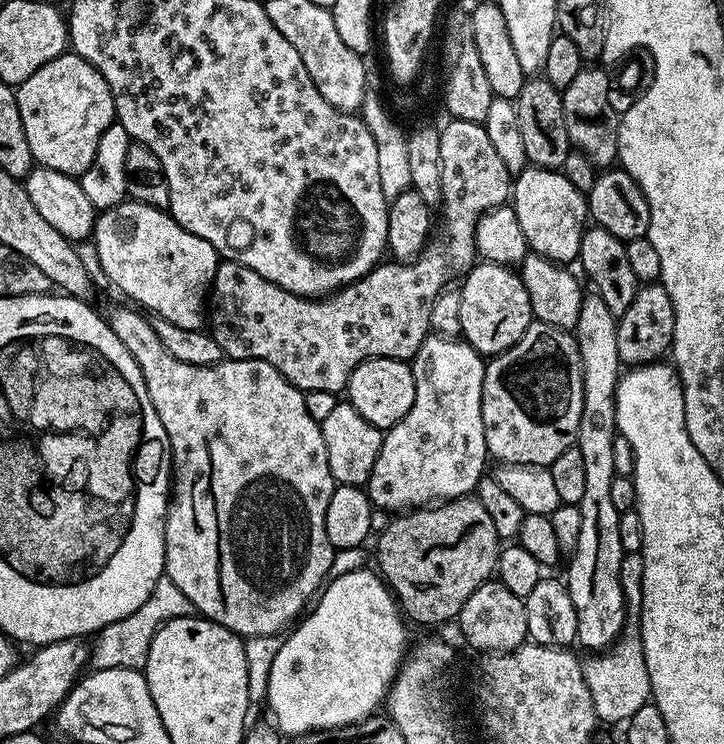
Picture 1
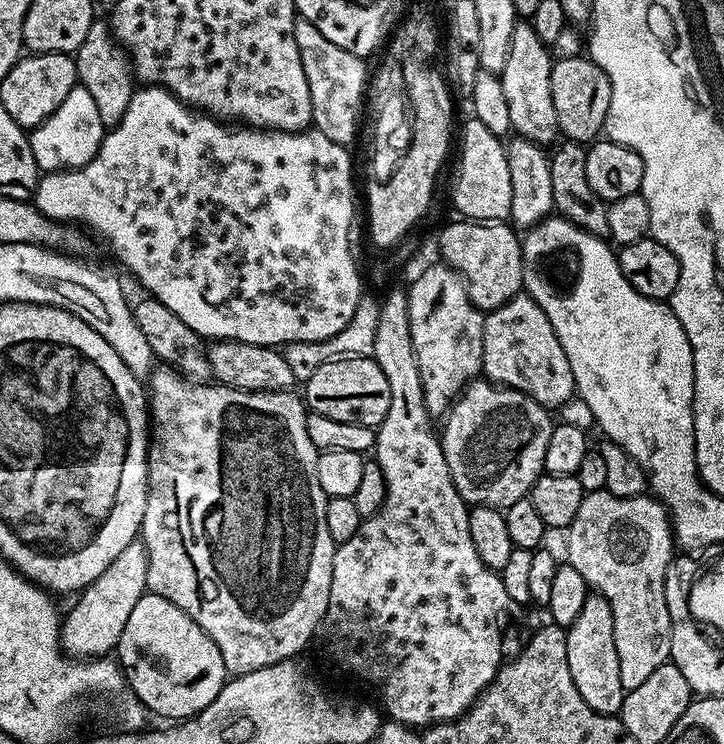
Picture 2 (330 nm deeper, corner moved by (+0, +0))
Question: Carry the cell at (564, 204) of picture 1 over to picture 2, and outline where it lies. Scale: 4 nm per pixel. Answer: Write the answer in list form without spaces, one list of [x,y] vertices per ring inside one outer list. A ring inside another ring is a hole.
[[[517,22],[512,35],[510,54],[506,54],[506,66],[498,73],[502,90],[506,90],[506,102],[510,106],[512,132],[517,137],[541,146],[555,145],[561,135],[550,88],[554,56],[548,52],[551,52],[549,45],[542,43],[531,23]]]

